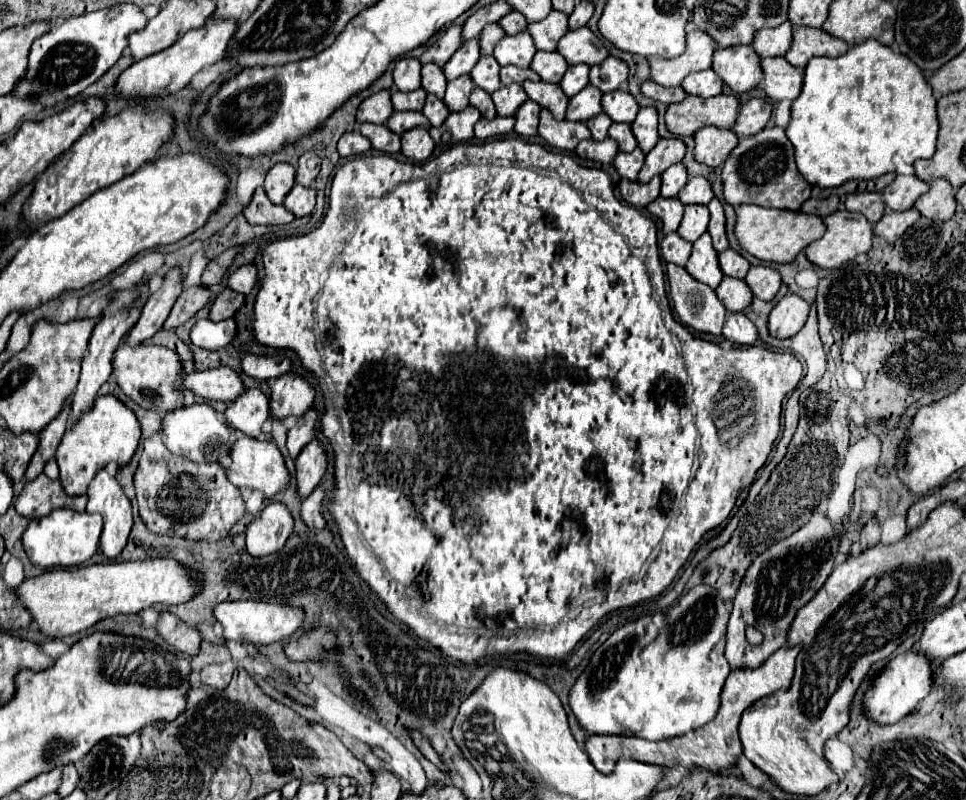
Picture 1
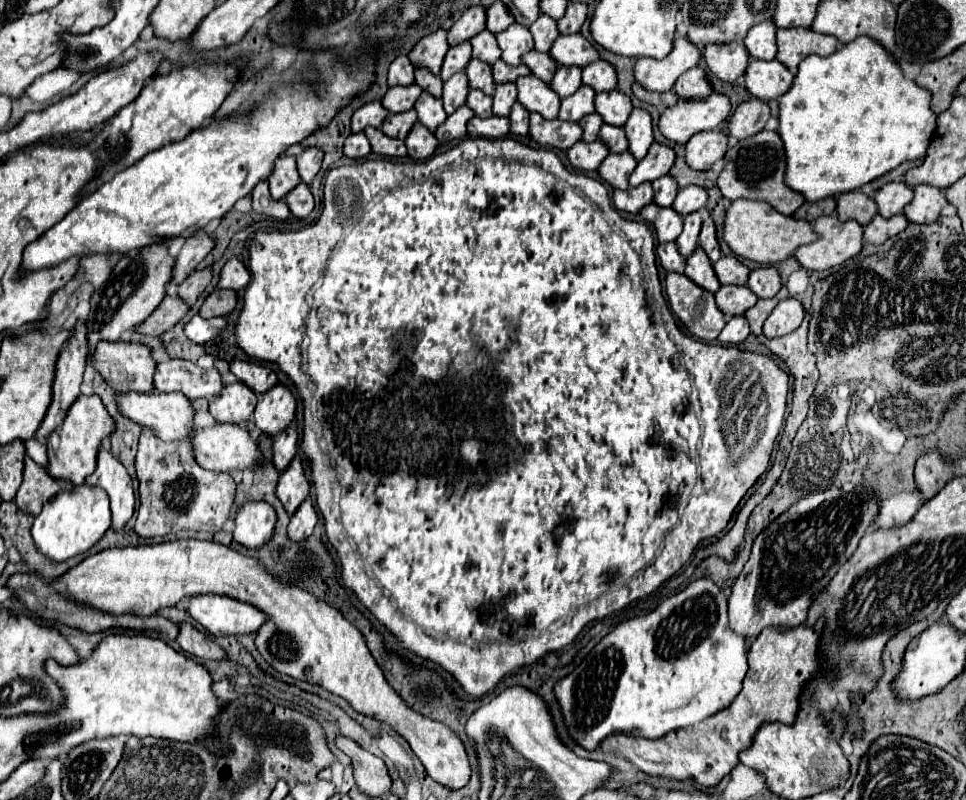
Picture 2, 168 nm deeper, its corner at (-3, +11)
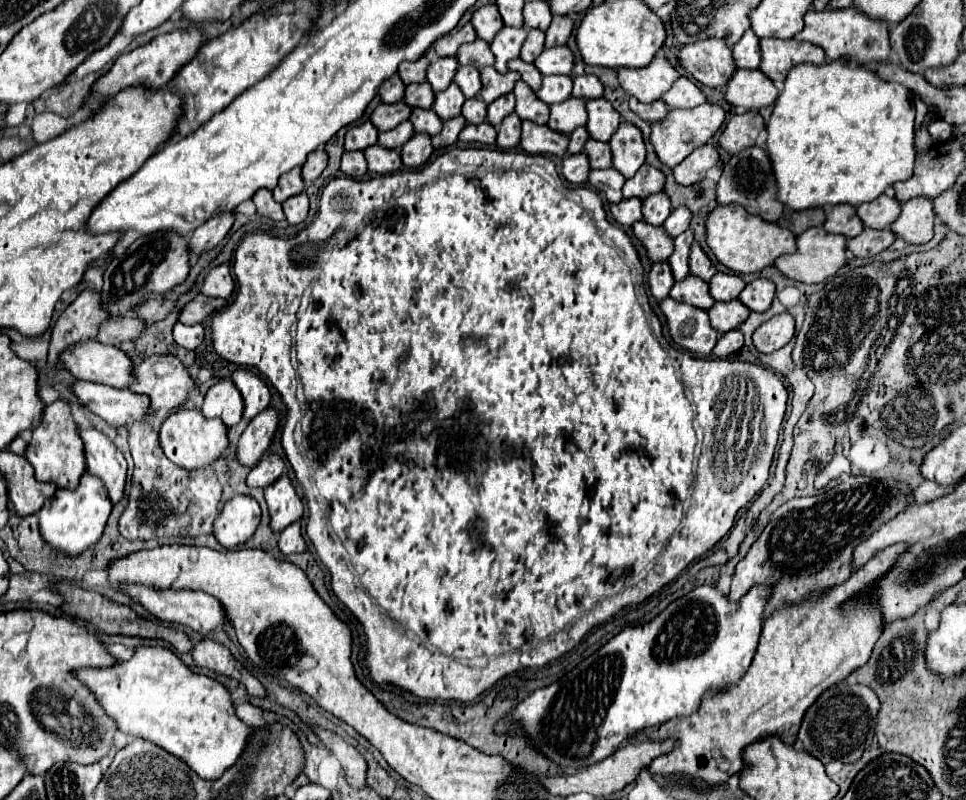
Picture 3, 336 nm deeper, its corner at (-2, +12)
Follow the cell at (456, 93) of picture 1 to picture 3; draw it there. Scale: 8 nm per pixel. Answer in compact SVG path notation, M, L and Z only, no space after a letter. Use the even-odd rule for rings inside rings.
M451 84L447 90L435 94L433 110L435 114L439 114L441 120L447 120L461 114L463 102L465 102L465 96L461 94L461 90L457 90L457 84Z

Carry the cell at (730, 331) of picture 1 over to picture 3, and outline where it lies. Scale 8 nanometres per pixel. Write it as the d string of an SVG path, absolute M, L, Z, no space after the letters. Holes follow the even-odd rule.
M731 330L729 334L721 334L715 348L713 348L713 356L715 358L727 358L735 352L739 352L743 346L743 338L741 338L741 332L739 330Z

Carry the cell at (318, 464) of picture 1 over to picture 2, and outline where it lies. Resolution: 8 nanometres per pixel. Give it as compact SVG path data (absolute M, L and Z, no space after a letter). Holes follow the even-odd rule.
M294 457L290 467L282 473L278 481L276 495L284 503L284 509L292 515L298 509L298 505L310 495L310 487L312 483L302 457Z

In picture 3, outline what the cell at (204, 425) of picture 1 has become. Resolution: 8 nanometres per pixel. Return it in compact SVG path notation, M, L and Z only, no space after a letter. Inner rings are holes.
M77 380L73 382L71 392L79 400L79 404L83 404L93 414L97 414L113 426L125 426L129 418L141 420L145 414L151 412L147 404L149 400L129 390L117 390L111 386Z

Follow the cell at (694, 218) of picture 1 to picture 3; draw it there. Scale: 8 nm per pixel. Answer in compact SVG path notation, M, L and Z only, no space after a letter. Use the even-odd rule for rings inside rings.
M687 230L683 232L681 236L675 238L675 250L673 254L669 256L669 266L671 266L671 274L673 274L673 280L679 282L687 276L689 272L689 248L691 248L691 242L693 242L693 232Z

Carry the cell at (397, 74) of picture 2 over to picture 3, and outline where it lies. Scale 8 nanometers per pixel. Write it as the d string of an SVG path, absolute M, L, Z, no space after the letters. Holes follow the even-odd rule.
M393 74L393 78L387 78L381 86L379 86L379 96L383 104L395 104L403 100L403 92L405 86L401 82L401 78L397 78L397 74Z

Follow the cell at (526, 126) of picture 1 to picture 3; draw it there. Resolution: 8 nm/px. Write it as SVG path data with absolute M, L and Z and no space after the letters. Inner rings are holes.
M513 112L509 118L505 118L505 122L501 122L501 126L497 128L497 148L501 150L509 150L509 148L517 148L519 146L519 138L521 138L521 120L517 118L517 114Z

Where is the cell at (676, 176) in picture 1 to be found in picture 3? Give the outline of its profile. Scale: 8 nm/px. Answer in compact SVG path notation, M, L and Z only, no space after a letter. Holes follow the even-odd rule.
M653 194L653 196L645 198L641 212L643 212L643 222L647 222L651 226L663 226L663 222L671 214L669 198L665 198L665 194Z

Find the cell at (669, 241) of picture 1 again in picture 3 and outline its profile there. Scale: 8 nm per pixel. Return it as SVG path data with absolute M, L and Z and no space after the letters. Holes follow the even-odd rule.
M657 262L657 266L651 268L651 272L647 274L647 286L651 296L661 302L669 296L669 290L673 286L673 276L669 274L669 264L667 262Z

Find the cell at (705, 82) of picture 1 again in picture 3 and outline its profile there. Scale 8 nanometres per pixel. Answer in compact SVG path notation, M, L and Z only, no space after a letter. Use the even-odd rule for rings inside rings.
M685 76L677 78L667 94L661 96L661 100L667 104L667 108L693 108L705 102L705 94L697 88L697 84Z

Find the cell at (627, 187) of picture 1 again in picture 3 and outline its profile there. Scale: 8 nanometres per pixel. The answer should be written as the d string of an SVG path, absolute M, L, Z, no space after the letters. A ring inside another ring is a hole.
M637 198L621 200L617 206L611 206L611 214L619 224L633 226L635 222L641 220L641 200Z

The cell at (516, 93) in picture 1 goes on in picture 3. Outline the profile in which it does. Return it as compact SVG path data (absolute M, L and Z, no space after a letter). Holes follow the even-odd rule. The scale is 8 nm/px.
M505 94L503 98L499 98L493 104L489 104L485 122L489 122L491 126L497 128L501 124L501 120L507 118L513 110L515 110L515 98L513 98L513 94Z

